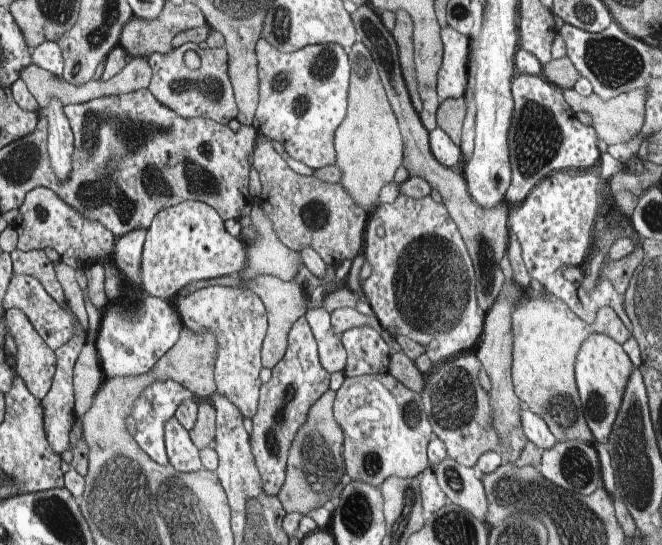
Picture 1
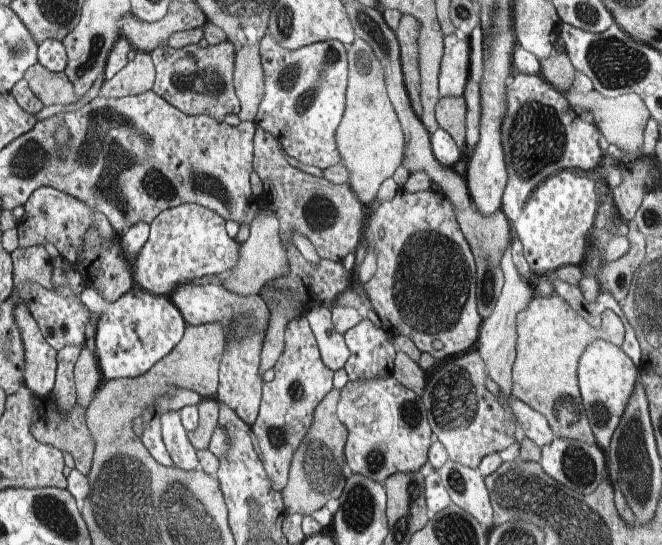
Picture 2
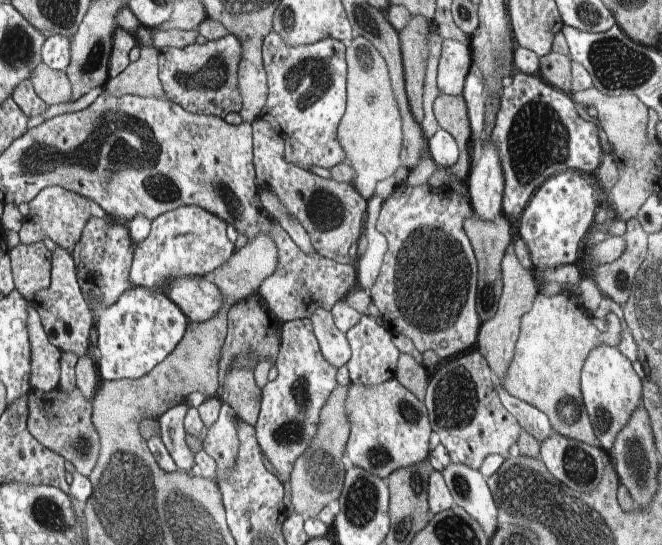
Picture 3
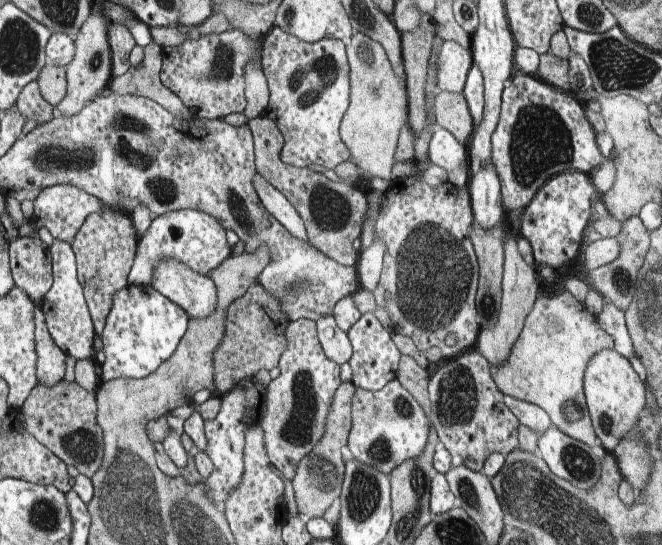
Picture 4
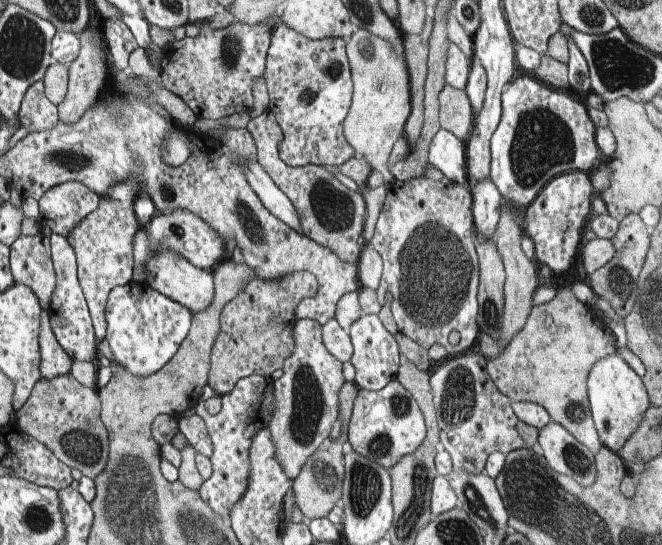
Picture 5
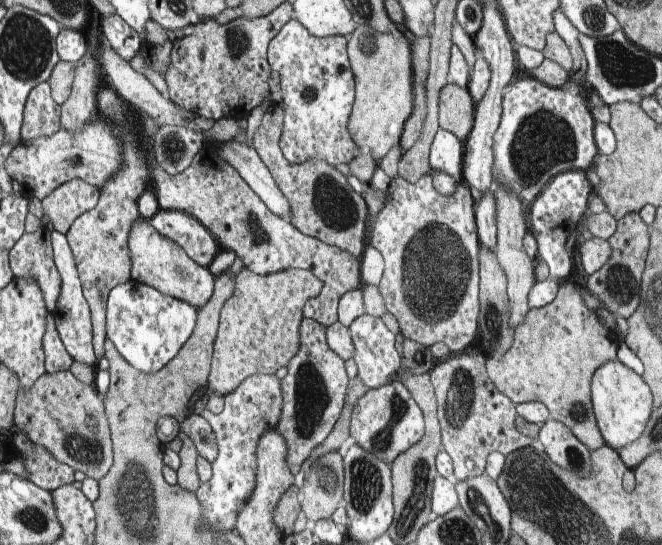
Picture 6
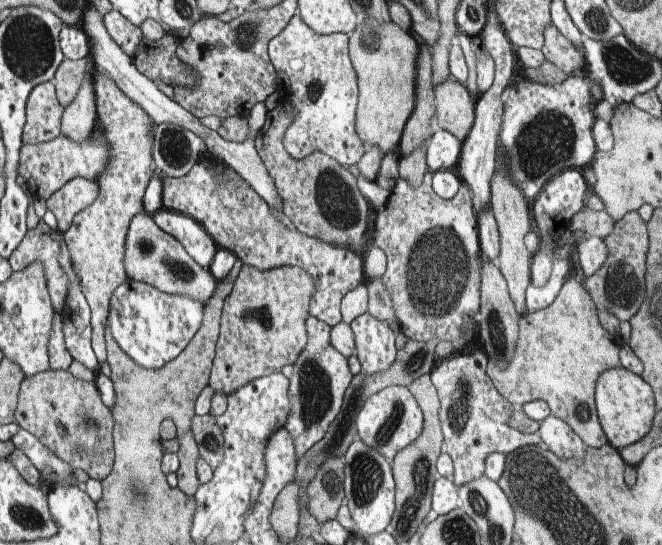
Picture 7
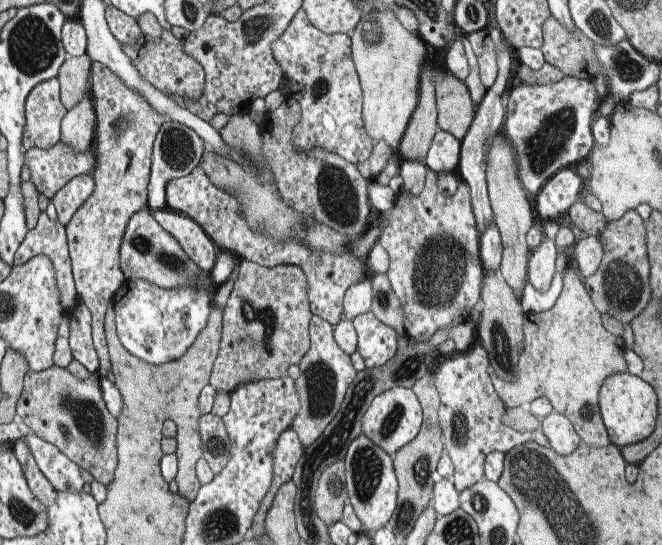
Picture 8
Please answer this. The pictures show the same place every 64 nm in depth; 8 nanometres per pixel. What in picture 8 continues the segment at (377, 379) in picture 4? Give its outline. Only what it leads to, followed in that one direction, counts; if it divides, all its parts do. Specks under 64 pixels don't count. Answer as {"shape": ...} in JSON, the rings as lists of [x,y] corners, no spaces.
{"shape":[[[371,310],[358,315],[352,322],[357,332],[357,350],[363,356],[366,368],[381,367],[396,354],[397,332],[393,328],[386,326],[383,322],[380,322]]]}

